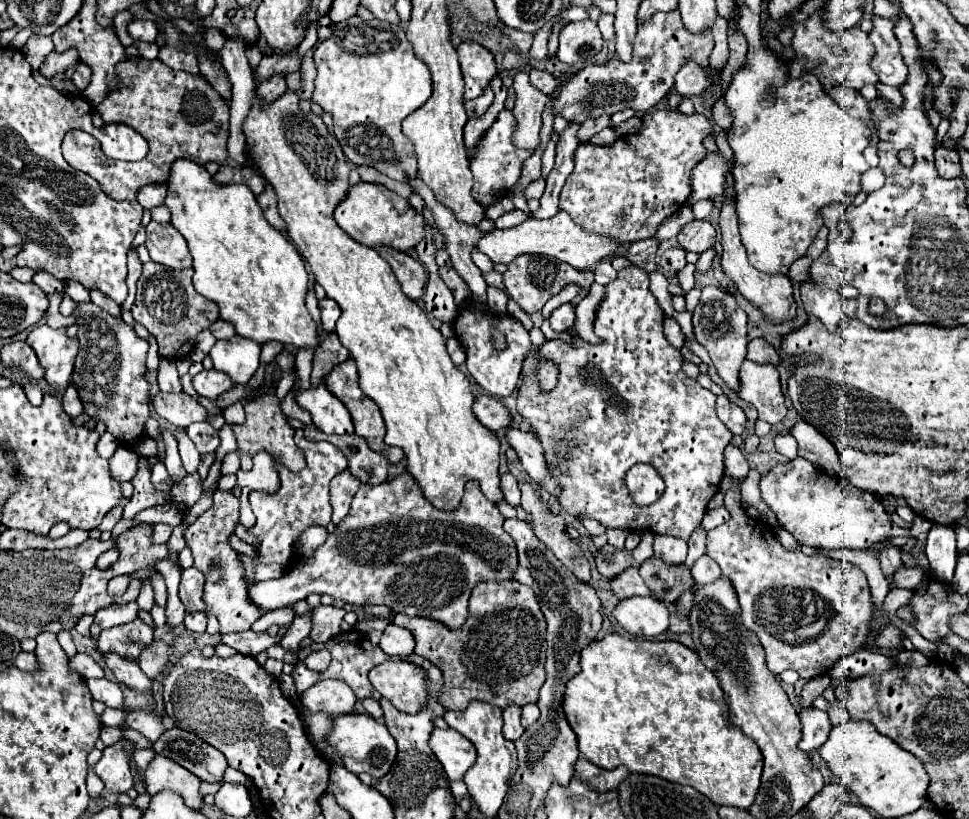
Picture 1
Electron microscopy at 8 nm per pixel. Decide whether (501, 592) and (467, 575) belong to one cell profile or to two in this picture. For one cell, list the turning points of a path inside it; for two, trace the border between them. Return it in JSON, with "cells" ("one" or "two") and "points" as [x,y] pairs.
{"cells":"two","points":[[456,631],[461,630],[464,623],[468,620],[469,600],[472,596],[473,588],[478,583],[487,580],[495,582],[515,580]]}

